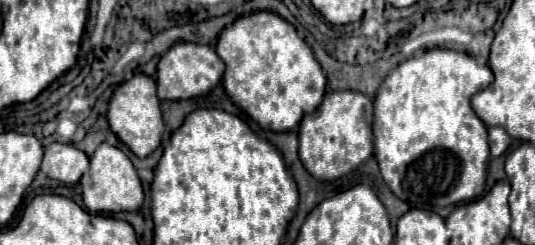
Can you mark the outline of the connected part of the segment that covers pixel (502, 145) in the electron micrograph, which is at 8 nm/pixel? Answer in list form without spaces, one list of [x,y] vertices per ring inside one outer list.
[[[489,127],[489,147],[491,147],[491,155],[499,157],[509,150],[511,145],[511,137],[505,133],[505,129],[501,127]]]

